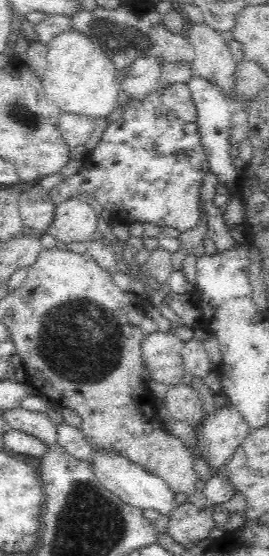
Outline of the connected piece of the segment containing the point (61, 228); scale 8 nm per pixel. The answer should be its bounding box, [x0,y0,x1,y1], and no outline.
[46,198,98,242]

